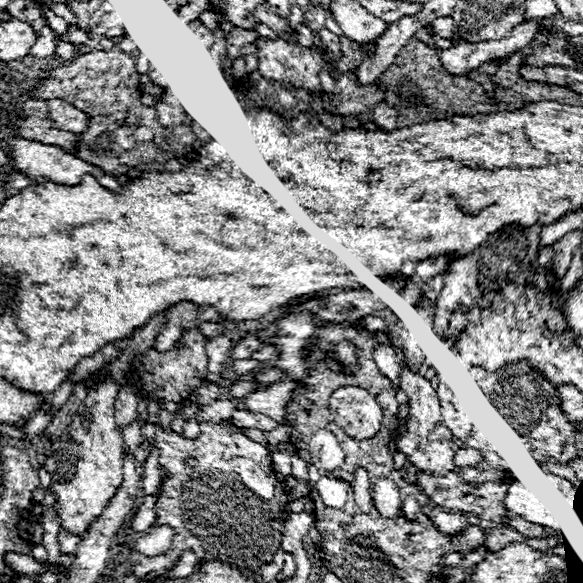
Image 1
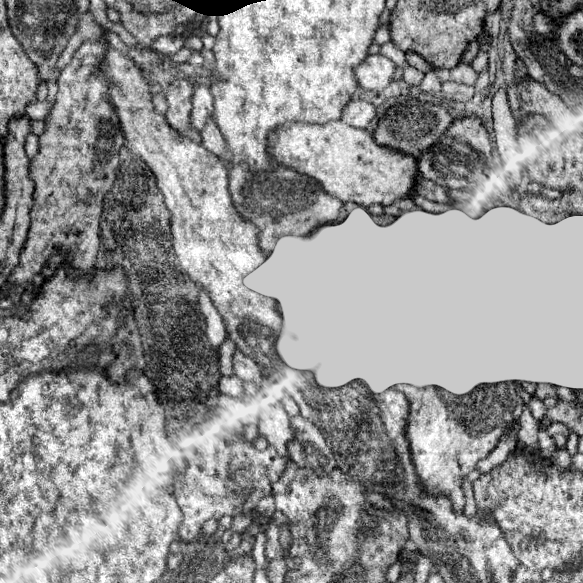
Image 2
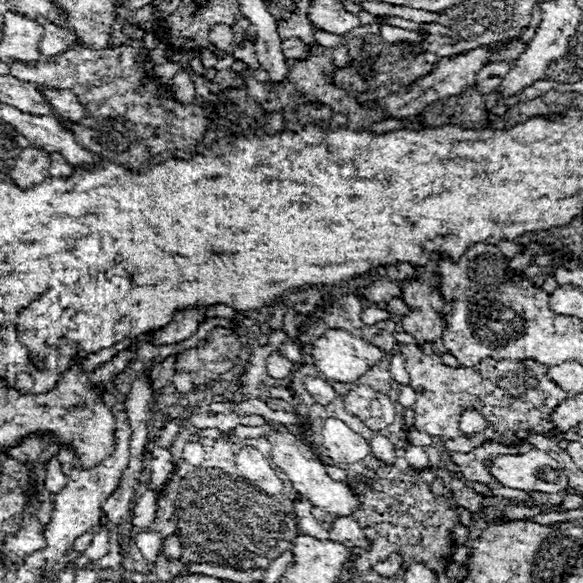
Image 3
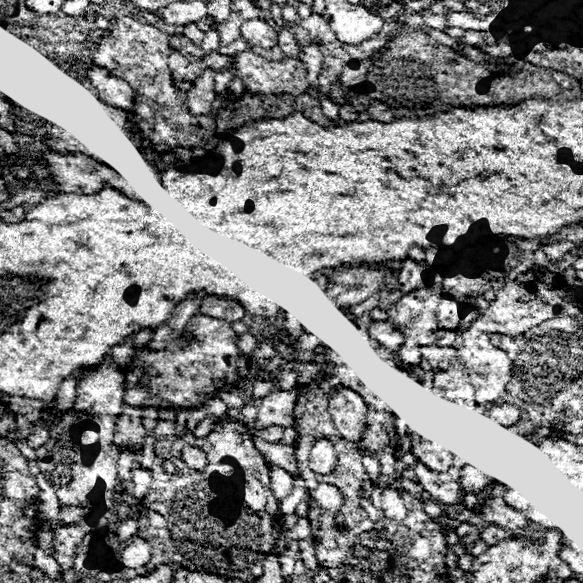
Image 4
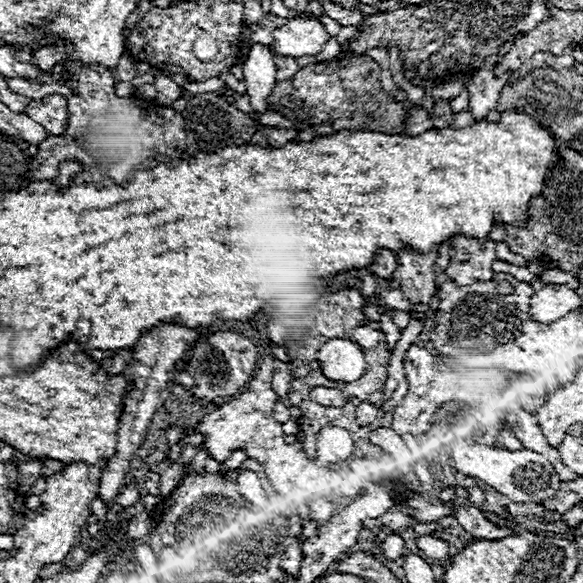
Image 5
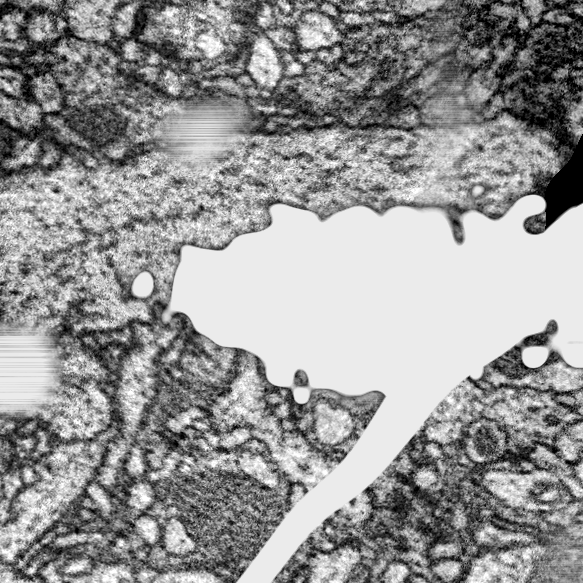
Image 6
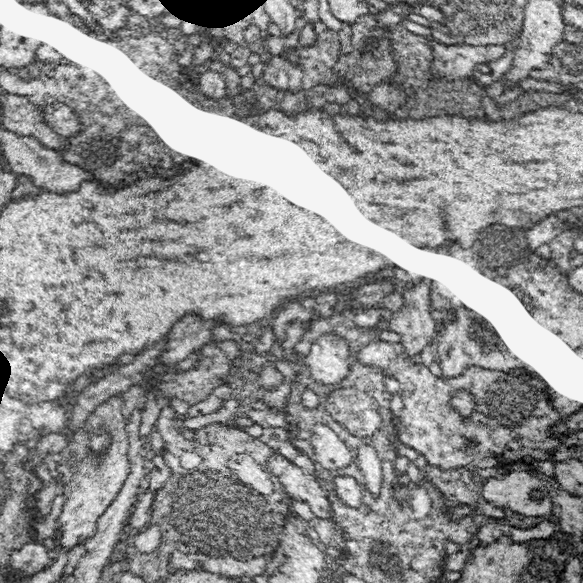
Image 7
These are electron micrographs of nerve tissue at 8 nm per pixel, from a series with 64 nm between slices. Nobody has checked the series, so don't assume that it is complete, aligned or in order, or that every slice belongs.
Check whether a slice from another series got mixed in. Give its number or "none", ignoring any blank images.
2

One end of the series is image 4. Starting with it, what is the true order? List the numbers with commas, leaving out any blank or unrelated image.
4, 1, 7, 3, 6, 5

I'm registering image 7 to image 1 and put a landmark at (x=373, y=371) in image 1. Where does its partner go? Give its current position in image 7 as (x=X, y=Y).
(x=358, y=368)

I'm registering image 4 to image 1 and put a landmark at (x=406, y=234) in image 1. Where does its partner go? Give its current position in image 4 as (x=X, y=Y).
(x=412, y=220)

